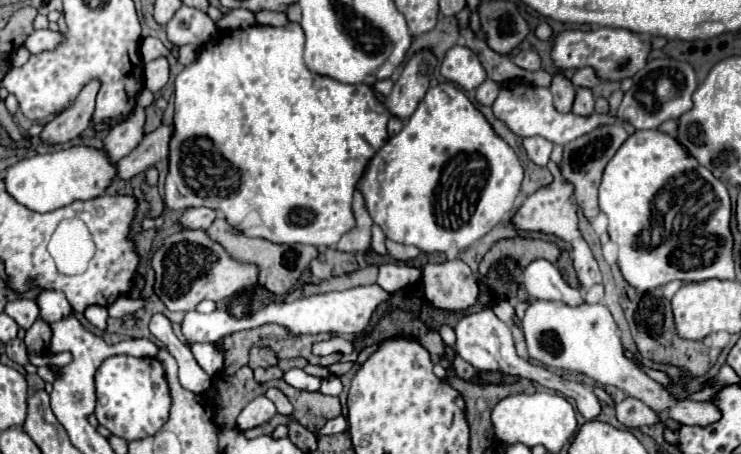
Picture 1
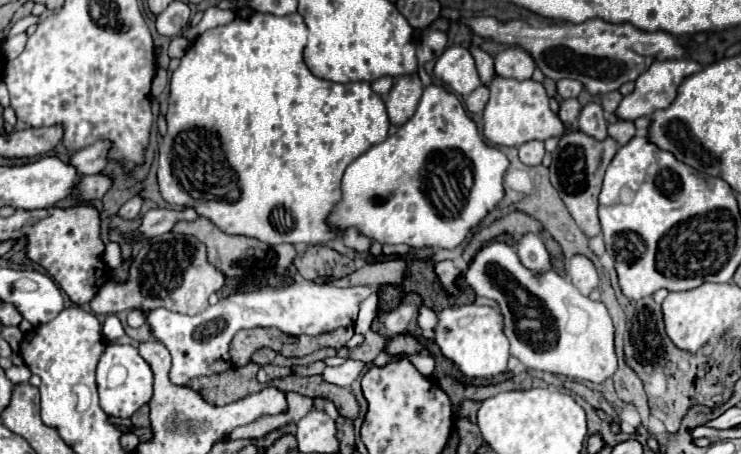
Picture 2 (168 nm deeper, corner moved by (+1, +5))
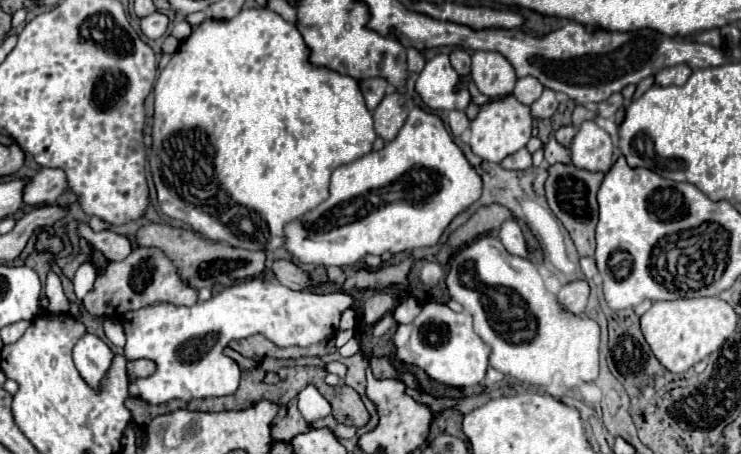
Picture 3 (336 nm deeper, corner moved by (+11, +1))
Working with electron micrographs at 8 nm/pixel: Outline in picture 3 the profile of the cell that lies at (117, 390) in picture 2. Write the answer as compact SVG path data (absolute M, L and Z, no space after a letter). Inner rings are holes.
M93 334L81 336L73 348L73 362L83 380L93 388L99 388L99 380L109 370L111 360L113 352L109 350L109 346Z

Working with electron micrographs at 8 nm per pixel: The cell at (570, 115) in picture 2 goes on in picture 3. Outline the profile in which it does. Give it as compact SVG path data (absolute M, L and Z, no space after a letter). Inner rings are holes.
M563 126L563 128L559 128L559 130L555 132L555 138L557 138L557 142L559 142L561 146L569 148L575 134L577 134L577 128L573 128L573 126Z

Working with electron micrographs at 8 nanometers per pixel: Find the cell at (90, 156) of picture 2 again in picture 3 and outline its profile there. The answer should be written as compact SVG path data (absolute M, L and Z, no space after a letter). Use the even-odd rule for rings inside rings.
M41 168L23 188L23 202L43 206L55 202L65 192L65 174L53 168Z

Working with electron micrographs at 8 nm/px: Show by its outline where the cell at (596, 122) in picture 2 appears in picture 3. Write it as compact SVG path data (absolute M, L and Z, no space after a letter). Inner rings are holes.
M583 122L571 144L575 168L607 174L613 164L613 140L595 122Z

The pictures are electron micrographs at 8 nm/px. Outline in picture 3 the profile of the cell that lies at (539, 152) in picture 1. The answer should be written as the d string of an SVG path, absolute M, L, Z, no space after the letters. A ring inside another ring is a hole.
M521 148L521 150L517 150L515 154L507 156L507 158L501 162L501 166L503 166L505 170L525 170L525 168L531 168L531 154L529 154L525 148Z

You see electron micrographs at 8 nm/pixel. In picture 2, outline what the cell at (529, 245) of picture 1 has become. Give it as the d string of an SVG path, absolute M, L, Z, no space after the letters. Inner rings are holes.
M513 212L513 214L509 214L509 216L505 216L505 218L497 220L497 222L493 222L491 226L487 226L487 228L479 230L479 232L473 236L471 244L465 248L463 258L465 258L467 262L471 262L471 260L473 260L473 256L475 256L475 254L477 254L477 252L485 246L485 242L491 242L493 238L497 238L497 236L501 236L501 234L525 236L525 234L529 234L529 232L539 234L541 230L543 230L543 226L541 226L537 220L529 218L527 214Z

